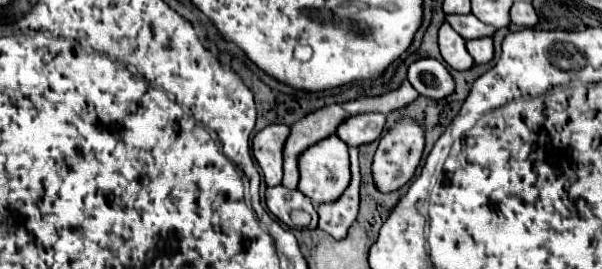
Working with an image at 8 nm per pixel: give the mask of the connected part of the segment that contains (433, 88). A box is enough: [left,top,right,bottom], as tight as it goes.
[409,59,455,99]

